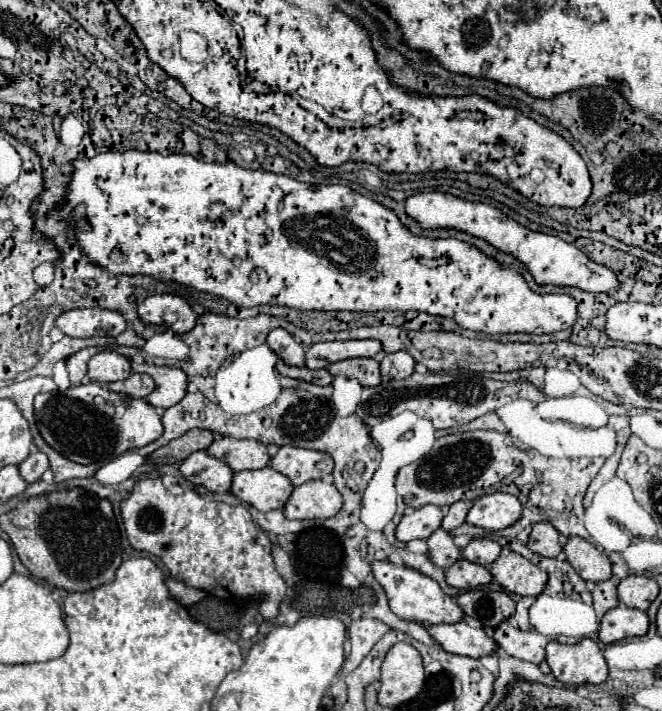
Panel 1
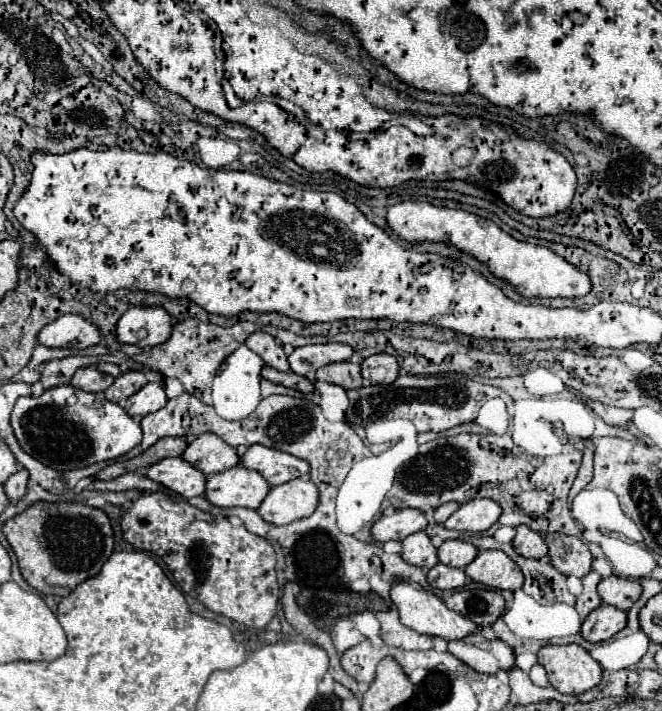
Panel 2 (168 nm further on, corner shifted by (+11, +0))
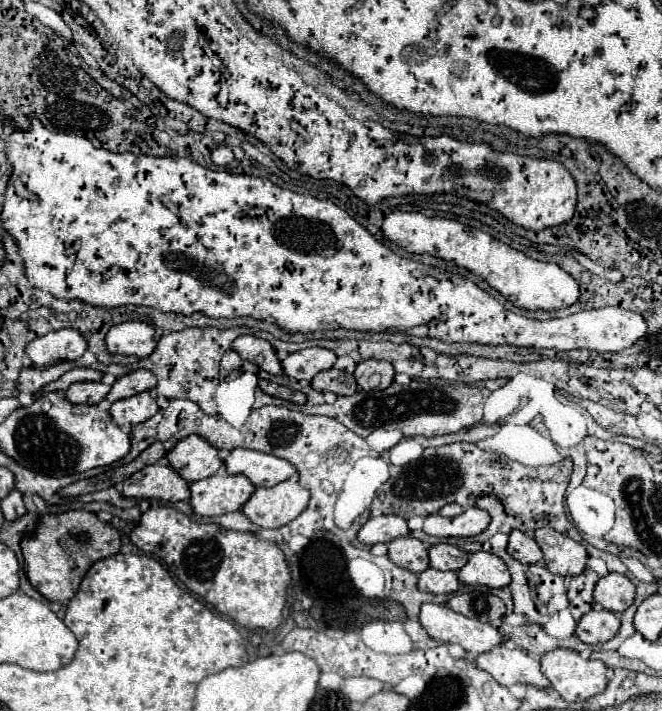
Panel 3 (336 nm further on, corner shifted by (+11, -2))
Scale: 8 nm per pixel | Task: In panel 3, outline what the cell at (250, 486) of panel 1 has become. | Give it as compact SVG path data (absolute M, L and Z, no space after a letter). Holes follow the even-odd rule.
M217 471L213 477L191 483L189 491L189 503L193 511L201 517L215 517L241 509L241 505L251 497L255 487L243 475Z

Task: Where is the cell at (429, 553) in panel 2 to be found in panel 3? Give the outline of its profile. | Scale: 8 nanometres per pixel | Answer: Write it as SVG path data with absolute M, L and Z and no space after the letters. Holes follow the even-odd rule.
M413 537L393 539L387 547L387 555L395 565L409 569L417 575L429 567L427 547L419 539L413 539Z

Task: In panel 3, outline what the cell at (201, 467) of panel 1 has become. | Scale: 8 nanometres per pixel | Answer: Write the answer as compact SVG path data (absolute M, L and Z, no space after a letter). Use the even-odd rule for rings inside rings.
M165 463L149 465L137 473L133 473L129 479L121 485L123 497L133 499L161 499L161 501L183 501L189 499L189 483L179 477L175 469L171 469Z

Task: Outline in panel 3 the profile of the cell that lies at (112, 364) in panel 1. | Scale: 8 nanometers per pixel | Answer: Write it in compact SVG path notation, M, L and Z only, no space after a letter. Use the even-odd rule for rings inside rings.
M85 381L85 383L73 383L67 391L65 391L65 397L69 399L69 403L87 403L87 405L97 405L105 399L105 395L109 393L109 385L103 385L103 383L91 383L91 381Z

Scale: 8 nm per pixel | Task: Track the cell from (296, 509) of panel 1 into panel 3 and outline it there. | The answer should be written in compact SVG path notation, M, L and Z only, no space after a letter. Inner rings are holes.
M295 479L275 487L257 487L243 503L241 513L259 527L283 527L293 521L309 503L309 491Z

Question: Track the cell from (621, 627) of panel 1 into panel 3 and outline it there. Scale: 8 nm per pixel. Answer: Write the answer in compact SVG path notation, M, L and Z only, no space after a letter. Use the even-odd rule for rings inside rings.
M591 609L579 619L575 635L587 645L597 645L613 639L617 631L619 631L619 617L615 613L607 609Z

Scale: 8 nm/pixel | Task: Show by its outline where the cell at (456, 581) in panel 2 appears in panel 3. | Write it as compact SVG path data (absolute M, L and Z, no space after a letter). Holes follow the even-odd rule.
M427 567L417 581L419 591L427 593L455 593L459 589L457 575L453 571L437 571L433 567Z

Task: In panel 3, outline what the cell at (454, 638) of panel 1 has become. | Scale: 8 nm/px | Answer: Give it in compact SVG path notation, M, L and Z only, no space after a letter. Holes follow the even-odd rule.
M499 645L489 653L477 657L477 667L491 673L501 685L509 687L515 683L533 685L539 689L551 687L549 679L539 671L539 661L529 657L523 649L511 649L507 645Z

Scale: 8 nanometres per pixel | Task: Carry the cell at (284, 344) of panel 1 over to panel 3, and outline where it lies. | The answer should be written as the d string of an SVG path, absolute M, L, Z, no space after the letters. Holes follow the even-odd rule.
M241 335L233 341L233 351L237 351L241 355L241 359L261 367L267 373L283 375L281 363L279 363L273 347L263 339L257 339L257 337L251 337L251 335Z

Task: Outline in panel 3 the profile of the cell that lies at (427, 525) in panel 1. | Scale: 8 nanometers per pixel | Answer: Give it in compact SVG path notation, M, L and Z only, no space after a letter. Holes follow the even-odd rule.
M379 515L371 517L357 533L357 539L365 545L375 543L391 543L397 537L409 535L407 521L399 515Z

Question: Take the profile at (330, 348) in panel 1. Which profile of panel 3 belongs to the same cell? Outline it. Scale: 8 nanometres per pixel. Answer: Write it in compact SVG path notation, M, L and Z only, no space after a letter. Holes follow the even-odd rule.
M313 347L313 349L303 349L303 351L289 353L281 361L281 367L283 367L283 373L291 379L311 381L319 371L331 369L335 361L337 361L337 355L333 351Z

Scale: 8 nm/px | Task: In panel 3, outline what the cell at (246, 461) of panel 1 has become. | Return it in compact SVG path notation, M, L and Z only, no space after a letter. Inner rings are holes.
M189 435L177 441L175 447L167 451L165 459L187 483L207 479L223 465L217 457L217 449L199 435Z

